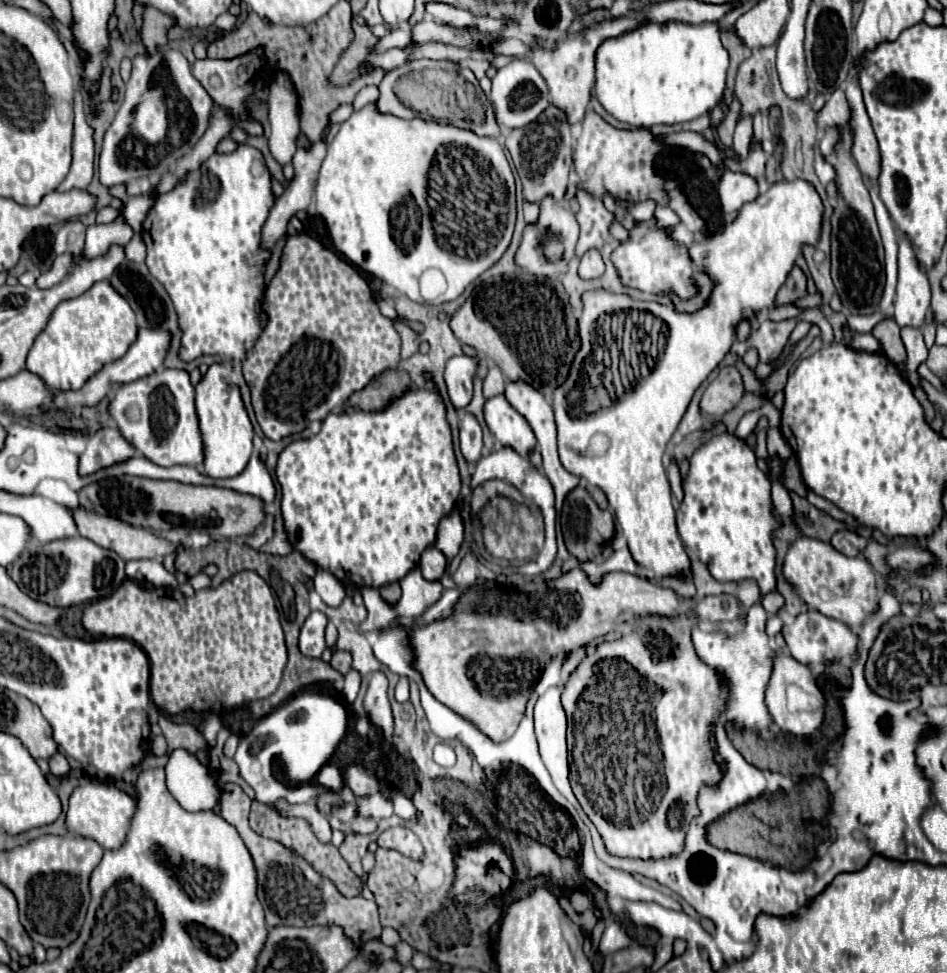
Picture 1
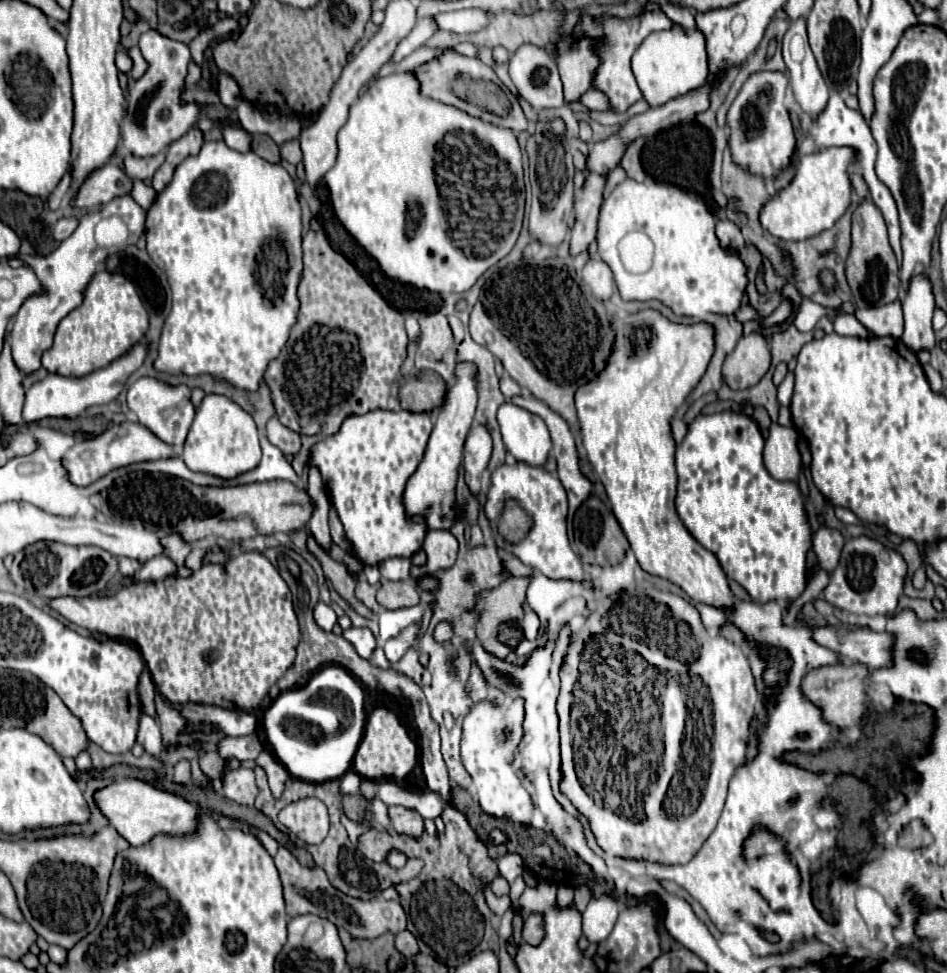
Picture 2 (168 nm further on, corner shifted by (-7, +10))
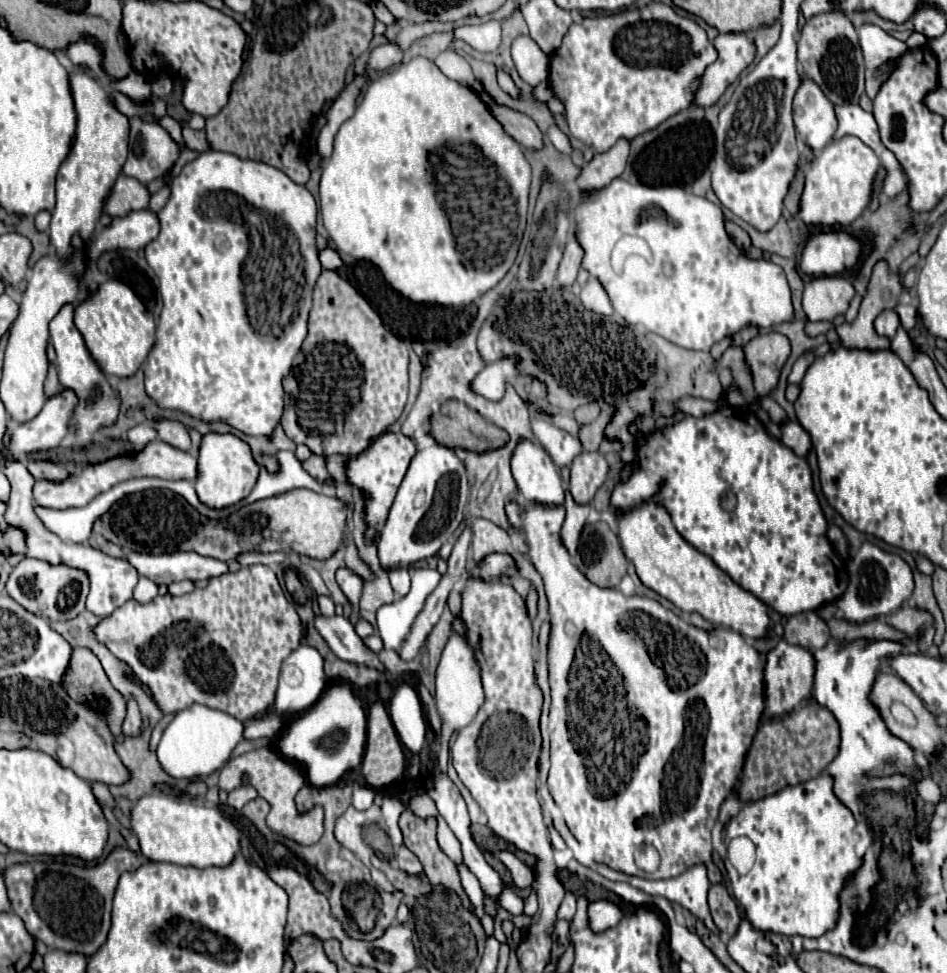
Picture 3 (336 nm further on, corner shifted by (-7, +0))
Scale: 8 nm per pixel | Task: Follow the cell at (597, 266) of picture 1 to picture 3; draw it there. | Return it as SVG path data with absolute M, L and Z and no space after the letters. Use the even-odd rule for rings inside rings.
M589 279L583 289L581 289L581 303L585 305L585 309L595 311L599 315L611 315L613 307L609 301L607 291L603 291L603 285L597 279Z

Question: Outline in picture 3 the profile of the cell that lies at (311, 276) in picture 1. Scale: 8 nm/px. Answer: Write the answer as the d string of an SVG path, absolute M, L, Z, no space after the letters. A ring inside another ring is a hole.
M323 269L317 283L315 283L315 289L313 289L313 307L311 307L311 313L309 313L309 333L307 333L307 339L303 341L303 347L299 351L299 365L295 369L291 369L291 377L287 381L283 381L283 385L287 387L285 389L285 395L287 395L287 401L285 401L285 411L283 411L283 417L281 417L281 425L285 429L285 435L289 439L293 439L295 443L303 443L307 445L315 455L333 455L333 453L341 453L341 455L359 455L363 453L371 439L377 437L379 433L383 433L391 423L395 423L399 419L399 415L403 413L403 407L405 407L408 398L408 365L409 365L409 342L399 339L397 335L393 335L381 321L381 317L371 309L371 305L355 291L355 287L341 279L335 271L331 269Z

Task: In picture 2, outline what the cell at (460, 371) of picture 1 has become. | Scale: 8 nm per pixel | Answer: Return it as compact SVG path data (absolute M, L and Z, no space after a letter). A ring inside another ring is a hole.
M467 363L457 365L457 383L449 387L449 393L445 397L445 403L441 405L437 413L437 421L433 425L427 449L423 453L423 459L415 473L407 479L405 491L403 491L403 505L407 519L423 517L425 527L431 529L451 529L457 521L457 503L455 503L455 487L459 477L459 465L461 465L461 453L463 443L467 437L467 431L473 423L477 405L477 393L475 393L475 367Z

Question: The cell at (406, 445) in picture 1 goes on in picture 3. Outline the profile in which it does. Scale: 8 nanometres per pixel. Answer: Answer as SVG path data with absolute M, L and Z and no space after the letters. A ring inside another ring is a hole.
M385 431L373 439L373 443L367 447L367 451L349 457L345 463L345 473L347 481L353 489L357 489L361 495L365 495L365 543L375 545L379 543L379 531L383 531L383 523L387 521L387 511L391 509L391 503L397 495L399 483L403 481L403 475L407 473L407 467L411 459L417 453L417 443L403 435L403 433L393 433Z

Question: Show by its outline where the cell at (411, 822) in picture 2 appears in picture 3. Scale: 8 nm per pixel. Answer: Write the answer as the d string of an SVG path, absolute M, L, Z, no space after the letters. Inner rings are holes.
M409 809L403 813L403 843L405 843L407 849L411 849L417 855L417 859L421 861L429 881L433 885L441 883L441 885L457 891L463 899L463 905L467 909L473 909L467 895L463 893L455 863L437 845L435 829L437 829L435 817L419 819Z

